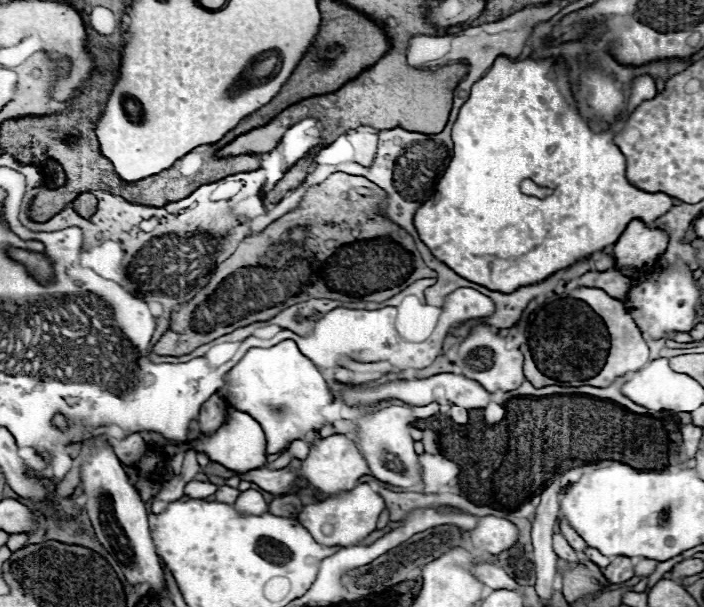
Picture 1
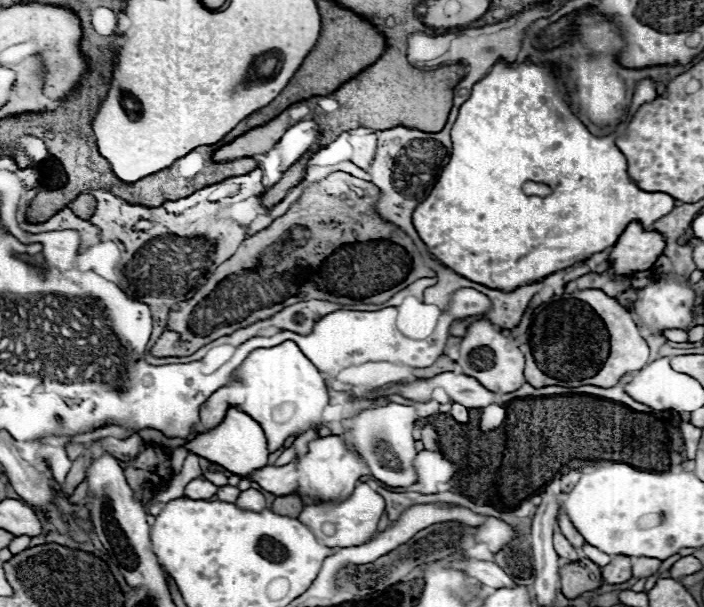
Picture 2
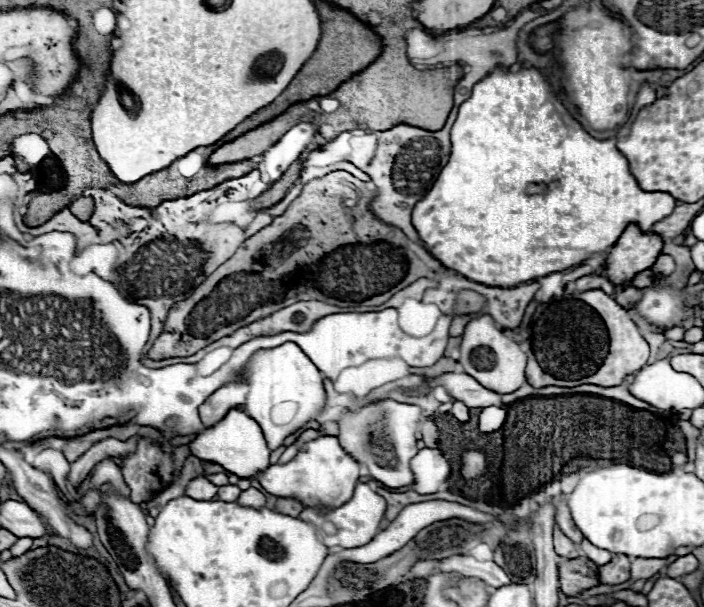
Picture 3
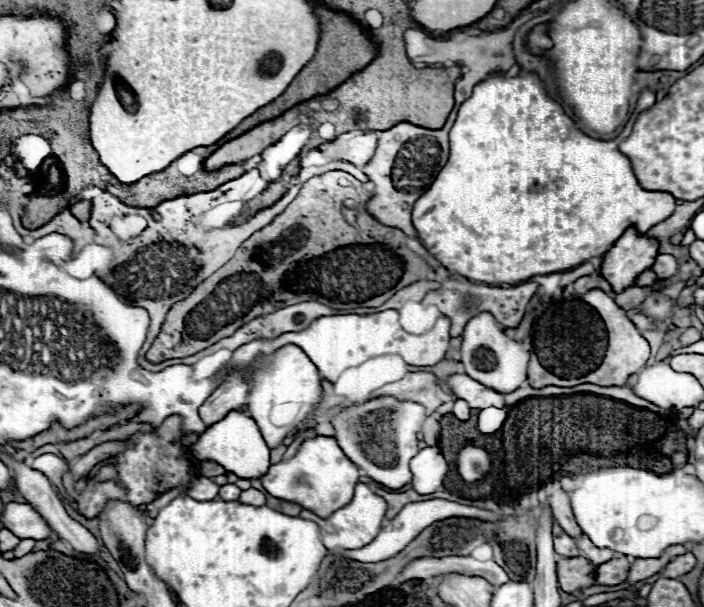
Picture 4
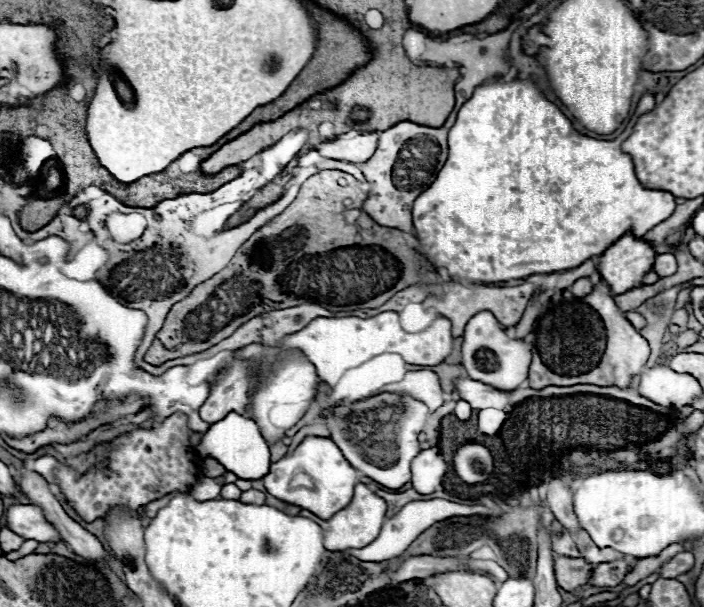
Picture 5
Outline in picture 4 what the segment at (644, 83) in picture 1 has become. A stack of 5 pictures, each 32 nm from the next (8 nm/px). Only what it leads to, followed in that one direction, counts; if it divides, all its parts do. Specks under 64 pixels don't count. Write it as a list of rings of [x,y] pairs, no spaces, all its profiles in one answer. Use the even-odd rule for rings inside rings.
[[[644,90],[642,94],[640,94],[640,98],[638,98],[638,104],[636,104],[636,112],[634,112],[634,116],[632,118],[636,118],[636,114],[640,114],[640,112],[644,112],[646,108],[652,108],[654,106],[654,92],[652,90]]]

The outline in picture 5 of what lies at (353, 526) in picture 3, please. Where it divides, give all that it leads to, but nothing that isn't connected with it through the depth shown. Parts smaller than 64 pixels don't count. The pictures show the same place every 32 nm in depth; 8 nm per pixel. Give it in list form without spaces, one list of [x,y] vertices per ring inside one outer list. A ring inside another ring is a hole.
[[[356,484],[352,502],[344,510],[336,512],[330,520],[320,520],[318,516],[314,516],[308,510],[302,510],[300,516],[306,516],[306,518],[310,518],[310,520],[314,520],[322,526],[326,550],[336,552],[336,550],[348,550],[348,548],[364,548],[372,540],[376,540],[376,536],[382,528],[382,522],[384,522],[384,516],[386,516],[386,502],[380,496],[376,496],[374,492],[370,492],[366,484]]]

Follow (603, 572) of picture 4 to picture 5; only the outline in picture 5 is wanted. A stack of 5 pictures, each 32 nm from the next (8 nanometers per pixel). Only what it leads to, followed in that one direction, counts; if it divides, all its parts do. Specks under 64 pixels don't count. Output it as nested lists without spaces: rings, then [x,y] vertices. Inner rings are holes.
[[[626,560],[604,562],[604,564],[600,564],[592,570],[590,582],[586,584],[586,588],[592,588],[592,586],[618,586],[624,580],[626,572],[628,572]]]

